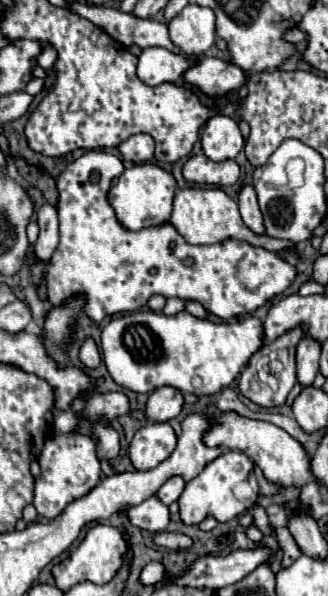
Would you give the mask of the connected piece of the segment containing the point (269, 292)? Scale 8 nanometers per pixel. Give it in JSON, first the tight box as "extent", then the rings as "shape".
{"extent":[29,151,295,323],"shape":[[[89,151],[71,161],[57,177],[61,239],[51,259],[37,261],[29,267],[31,283],[37,287],[41,279],[45,279],[49,301],[55,307],[81,295],[85,297],[85,315],[99,323],[107,315],[145,307],[151,297],[149,283],[157,295],[199,301],[209,313],[219,319],[229,319],[257,311],[291,285],[295,267],[281,255],[253,247],[247,241],[225,239],[215,245],[191,245],[171,223],[147,227],[137,233],[125,229],[107,201],[111,181],[119,177],[123,169],[121,159],[113,153]]]}

